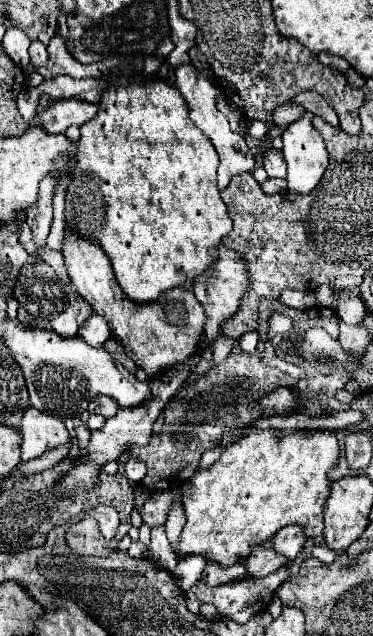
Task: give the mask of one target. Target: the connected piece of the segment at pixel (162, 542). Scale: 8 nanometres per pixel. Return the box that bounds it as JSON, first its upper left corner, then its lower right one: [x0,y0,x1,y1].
[149,525,177,571]

